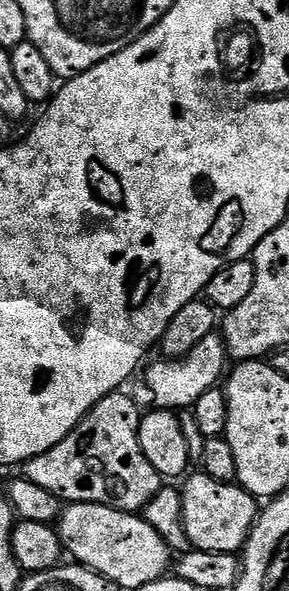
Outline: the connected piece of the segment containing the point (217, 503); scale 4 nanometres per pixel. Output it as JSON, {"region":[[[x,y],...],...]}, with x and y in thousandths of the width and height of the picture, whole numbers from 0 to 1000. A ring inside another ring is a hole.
{"region":[[[664,799],[630,816],[630,873],[644,907],[675,929],[817,937],[841,932],[844,915],[889,880],[893,844],[827,819],[758,816],[702,799]]]}

